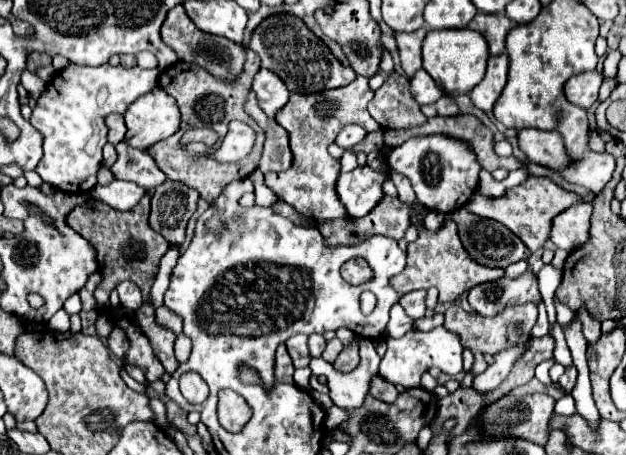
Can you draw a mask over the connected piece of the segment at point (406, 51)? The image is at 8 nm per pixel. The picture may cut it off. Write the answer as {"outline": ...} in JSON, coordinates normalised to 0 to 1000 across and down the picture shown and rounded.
{"outline":[[[682,62],[631,79],[634,101],[637,101],[641,145],[650,163],[650,171],[657,171],[663,163],[663,154],[673,149],[673,92],[676,92],[679,75],[682,75]]]}

